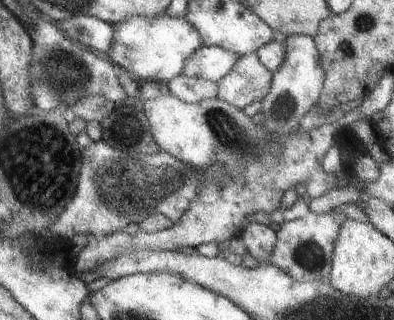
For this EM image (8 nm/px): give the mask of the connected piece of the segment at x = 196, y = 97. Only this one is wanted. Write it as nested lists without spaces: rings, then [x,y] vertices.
[[[179,75],[173,81],[169,81],[169,91],[187,103],[201,103],[205,99],[215,99],[219,95],[219,83]]]

